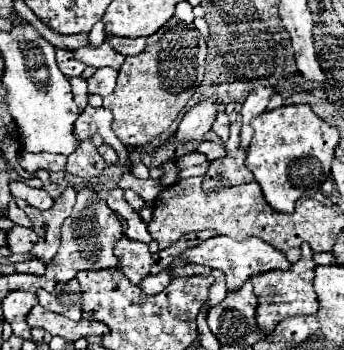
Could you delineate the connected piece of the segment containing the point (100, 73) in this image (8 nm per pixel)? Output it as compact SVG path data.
M111 67L97 69L93 77L87 79L89 93L99 93L101 97L107 97L115 89L115 79L117 79L117 69L111 69Z

